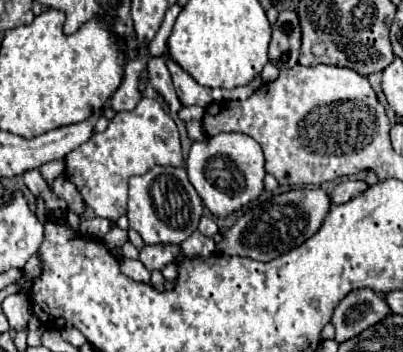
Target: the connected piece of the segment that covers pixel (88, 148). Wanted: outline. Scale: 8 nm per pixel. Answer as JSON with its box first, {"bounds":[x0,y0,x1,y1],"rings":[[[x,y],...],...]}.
{"bounds":[64,97,184,221],"rings":[[[146,97],[140,99],[136,109],[116,113],[104,133],[92,135],[92,139],[68,153],[64,161],[66,175],[78,187],[86,205],[92,207],[98,217],[108,221],[116,221],[126,213],[128,179],[132,175],[142,175],[154,165],[184,165],[176,123],[158,101]]]}

